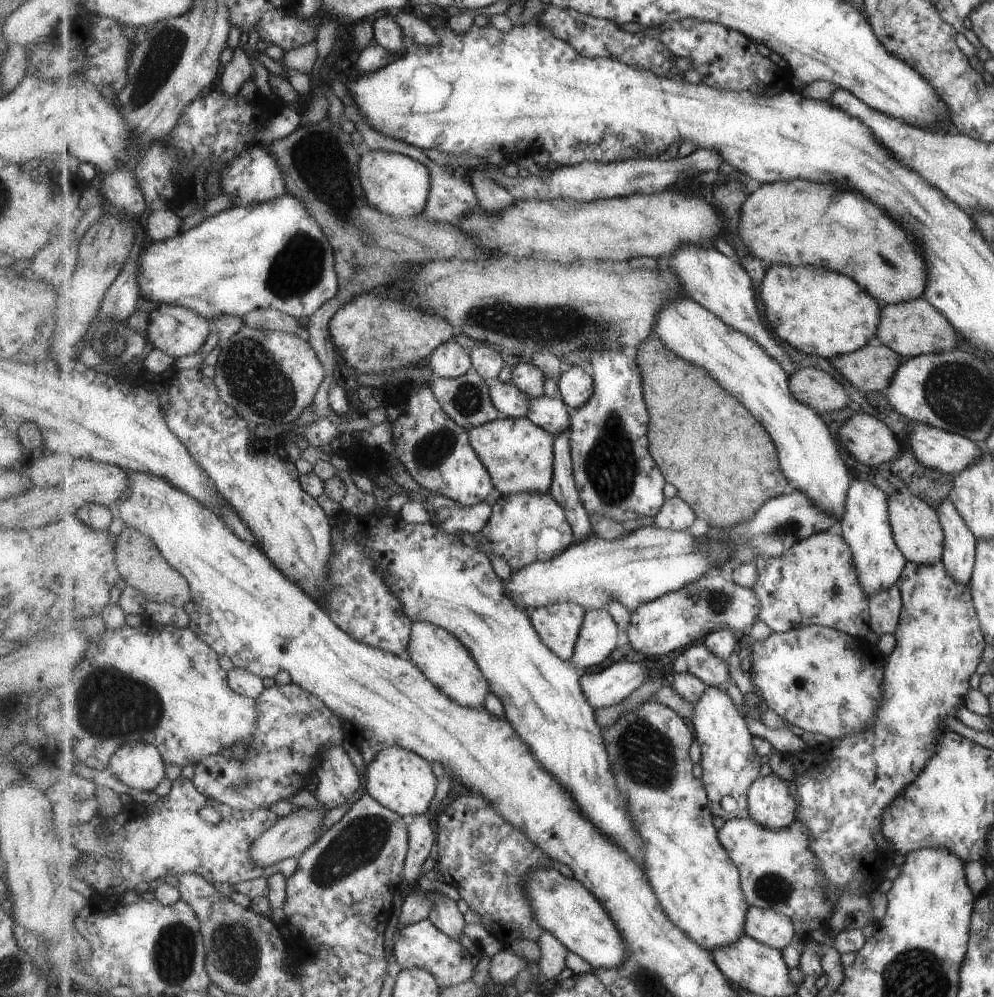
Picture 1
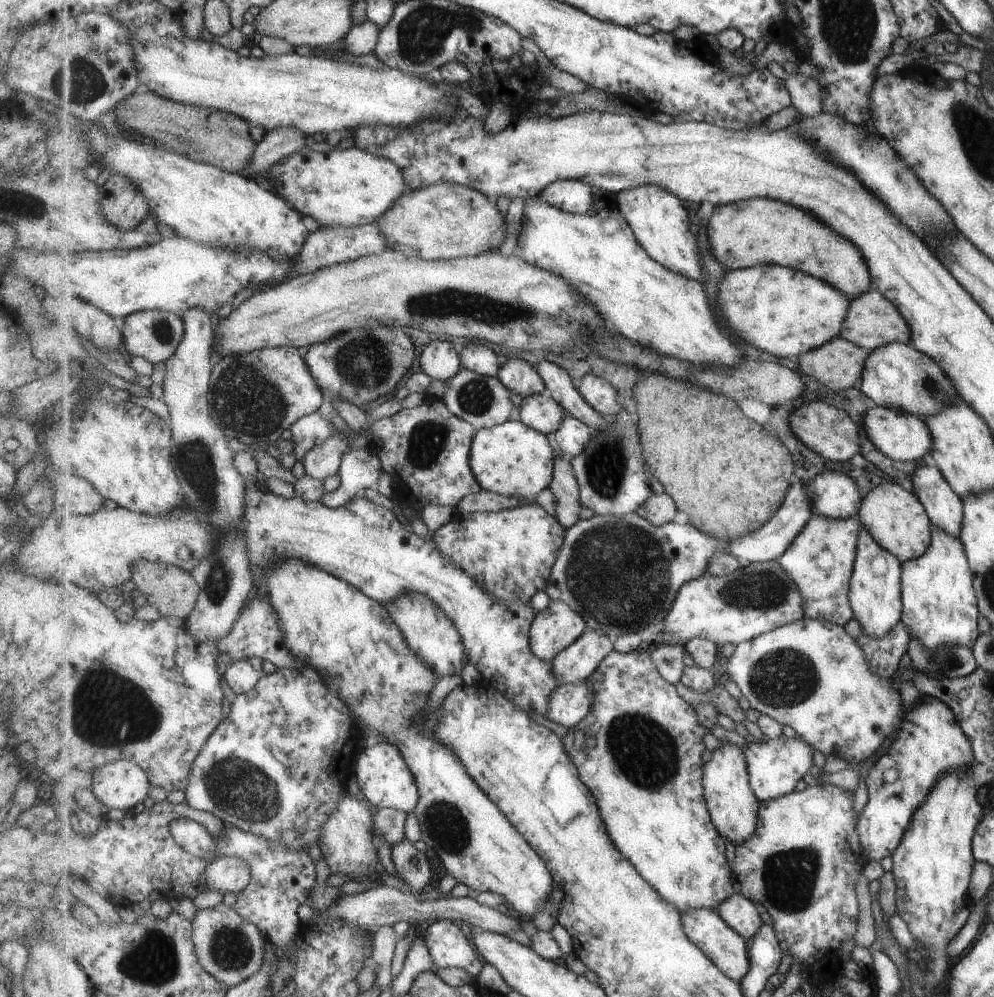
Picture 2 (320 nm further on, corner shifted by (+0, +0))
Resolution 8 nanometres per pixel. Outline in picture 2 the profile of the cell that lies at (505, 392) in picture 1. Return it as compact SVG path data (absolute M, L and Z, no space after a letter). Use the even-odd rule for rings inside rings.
M526 396L519 408L520 420L543 434L554 434L566 419L566 410L552 397Z

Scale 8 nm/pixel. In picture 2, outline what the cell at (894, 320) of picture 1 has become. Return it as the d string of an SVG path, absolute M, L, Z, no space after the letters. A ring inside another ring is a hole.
M867 290L862 295L852 299L847 316L838 336L854 342L866 351L872 351L884 344L903 343L909 338L908 325L903 322L904 317L896 309L896 305L876 290Z

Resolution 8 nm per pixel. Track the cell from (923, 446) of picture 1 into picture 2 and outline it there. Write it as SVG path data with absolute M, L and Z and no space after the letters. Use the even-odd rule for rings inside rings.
M873 405L865 411L863 425L870 443L891 460L921 461L921 458L931 450L932 435L918 416L889 409L887 406Z

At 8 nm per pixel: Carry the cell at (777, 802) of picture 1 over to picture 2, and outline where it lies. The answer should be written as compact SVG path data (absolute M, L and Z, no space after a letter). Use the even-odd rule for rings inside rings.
M781 735L776 739L763 736L760 742L749 741L749 745L744 746L744 751L748 760L750 784L760 801L792 793L814 764L815 749L801 736L787 738Z

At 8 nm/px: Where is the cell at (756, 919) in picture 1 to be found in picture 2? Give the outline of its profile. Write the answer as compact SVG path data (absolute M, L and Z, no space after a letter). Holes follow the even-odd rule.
M735 893L716 909L730 927L736 929L747 940L752 939L763 924L757 906L751 901L745 895Z

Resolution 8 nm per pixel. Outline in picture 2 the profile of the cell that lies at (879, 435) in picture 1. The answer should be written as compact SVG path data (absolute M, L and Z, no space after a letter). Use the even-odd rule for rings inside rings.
M808 402L797 408L797 412L791 414L791 428L797 432L797 438L805 442L810 450L833 460L833 462L845 462L853 458L855 454L861 454L860 432L857 424L853 422L850 414L843 409L837 408L829 402Z

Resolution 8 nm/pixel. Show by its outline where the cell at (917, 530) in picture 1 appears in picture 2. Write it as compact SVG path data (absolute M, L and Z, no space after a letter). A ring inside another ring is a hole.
M881 482L863 495L859 519L882 549L897 557L901 564L924 554L931 542L932 524L924 505L917 500L913 492L901 488L897 483Z

